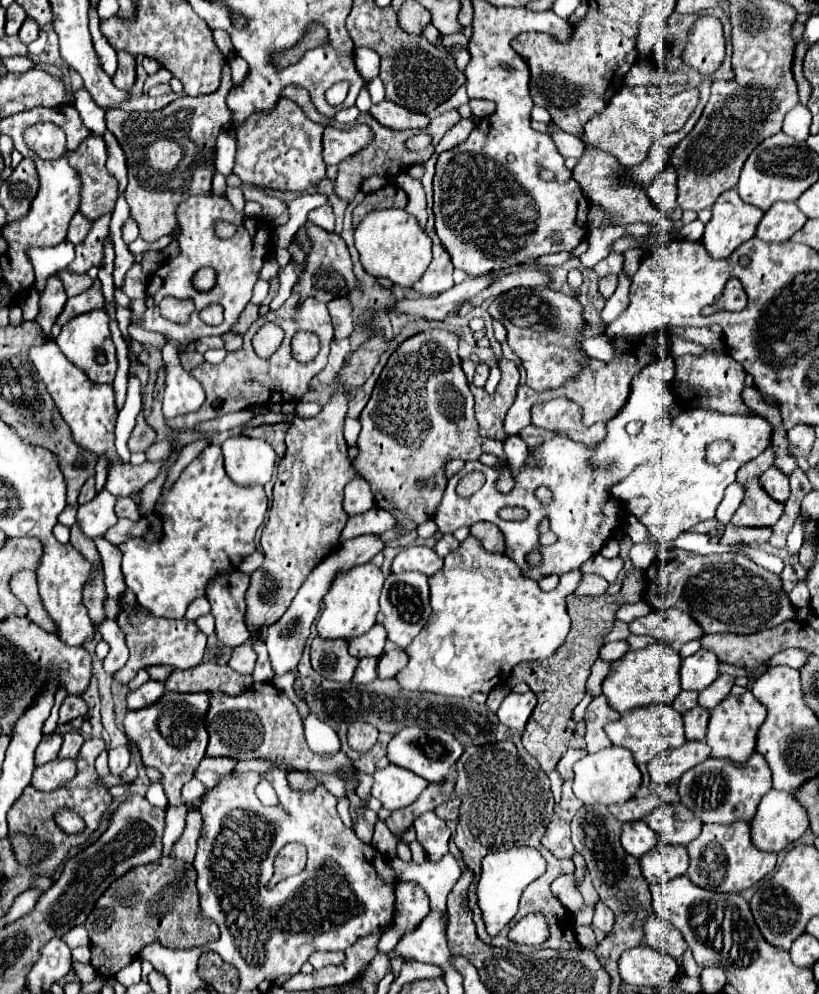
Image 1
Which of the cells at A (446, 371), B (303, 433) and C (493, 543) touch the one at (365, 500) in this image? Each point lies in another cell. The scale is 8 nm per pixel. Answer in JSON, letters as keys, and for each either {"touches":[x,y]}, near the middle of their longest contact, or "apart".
{"A":{"touches":[369,486]},"B":{"touches":[343,495]},"C":"apart"}

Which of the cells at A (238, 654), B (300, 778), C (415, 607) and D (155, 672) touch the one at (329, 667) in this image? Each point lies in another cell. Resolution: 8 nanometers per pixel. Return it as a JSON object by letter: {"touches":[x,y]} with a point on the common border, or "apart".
{"A":"apart","B":"apart","C":"apart","D":"apart"}

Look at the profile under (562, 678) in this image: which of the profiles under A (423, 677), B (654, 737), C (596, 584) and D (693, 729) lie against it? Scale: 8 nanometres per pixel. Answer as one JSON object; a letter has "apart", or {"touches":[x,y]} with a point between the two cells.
{"A":{"touches":[559,645]},"B":"apart","C":{"touches":[588,595]},"D":"apart"}

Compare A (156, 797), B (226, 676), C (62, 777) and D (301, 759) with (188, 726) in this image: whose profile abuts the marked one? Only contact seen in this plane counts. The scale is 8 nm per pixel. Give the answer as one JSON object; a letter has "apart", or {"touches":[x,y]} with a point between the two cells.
{"A":{"touches":[165,794]},"B":{"touches":[185,693]},"C":"apart","D":{"touches":[206,725]}}

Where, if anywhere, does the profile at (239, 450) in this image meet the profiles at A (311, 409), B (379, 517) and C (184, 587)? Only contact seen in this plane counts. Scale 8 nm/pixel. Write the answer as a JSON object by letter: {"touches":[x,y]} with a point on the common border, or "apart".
{"A":"apart","B":"apart","C":{"touches":[229,476]}}

